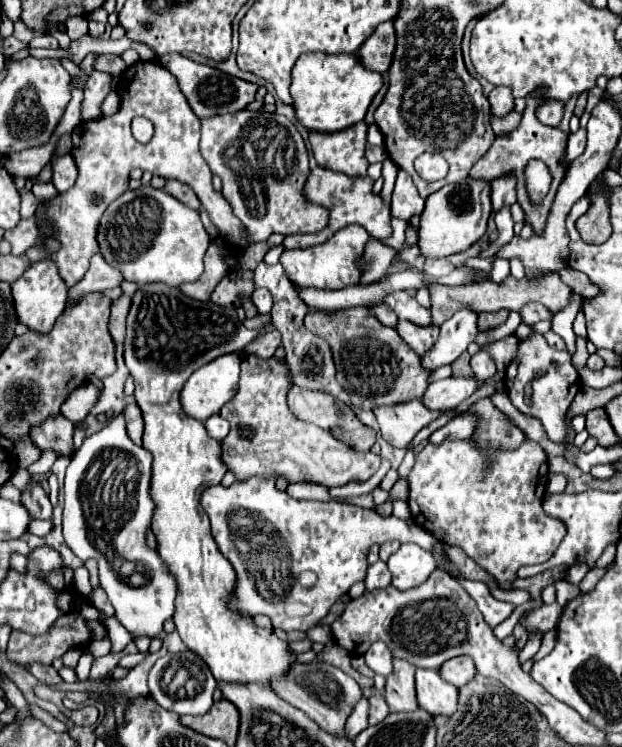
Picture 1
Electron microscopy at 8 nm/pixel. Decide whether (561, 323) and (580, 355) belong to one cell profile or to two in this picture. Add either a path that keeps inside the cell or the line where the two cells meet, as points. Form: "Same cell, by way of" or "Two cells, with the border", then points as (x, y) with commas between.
Two cells, with the border (572, 356), (574, 353), (574, 344), (576, 336)

